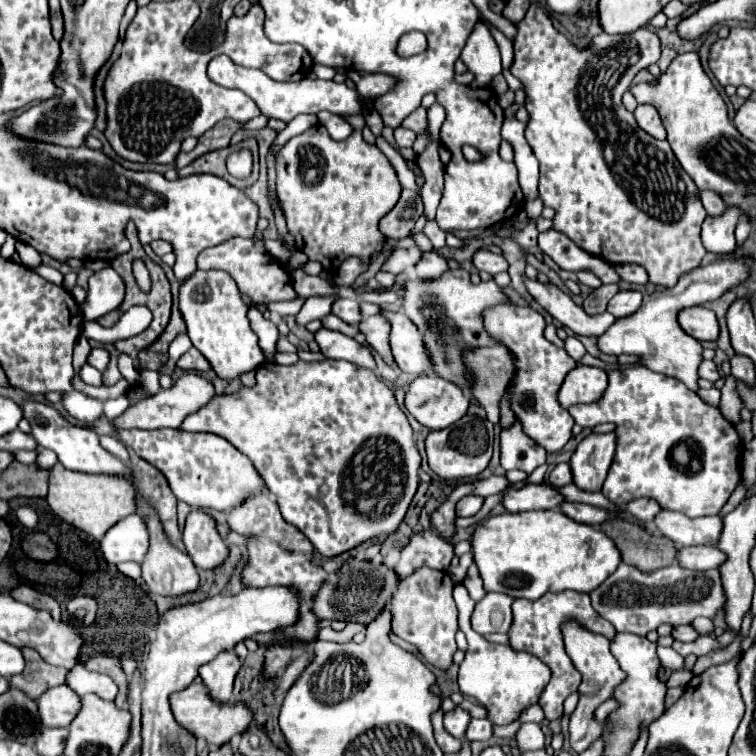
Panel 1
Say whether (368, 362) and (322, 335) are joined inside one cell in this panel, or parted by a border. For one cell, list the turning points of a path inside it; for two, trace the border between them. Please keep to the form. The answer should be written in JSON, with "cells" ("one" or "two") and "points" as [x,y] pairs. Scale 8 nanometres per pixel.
{"cells":"one","points":[[341,340]]}

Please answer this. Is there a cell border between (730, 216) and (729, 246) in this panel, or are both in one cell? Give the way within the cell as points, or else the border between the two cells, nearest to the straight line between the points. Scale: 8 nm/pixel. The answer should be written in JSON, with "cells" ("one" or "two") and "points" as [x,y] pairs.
{"cells":"one","points":[[720,238]]}

